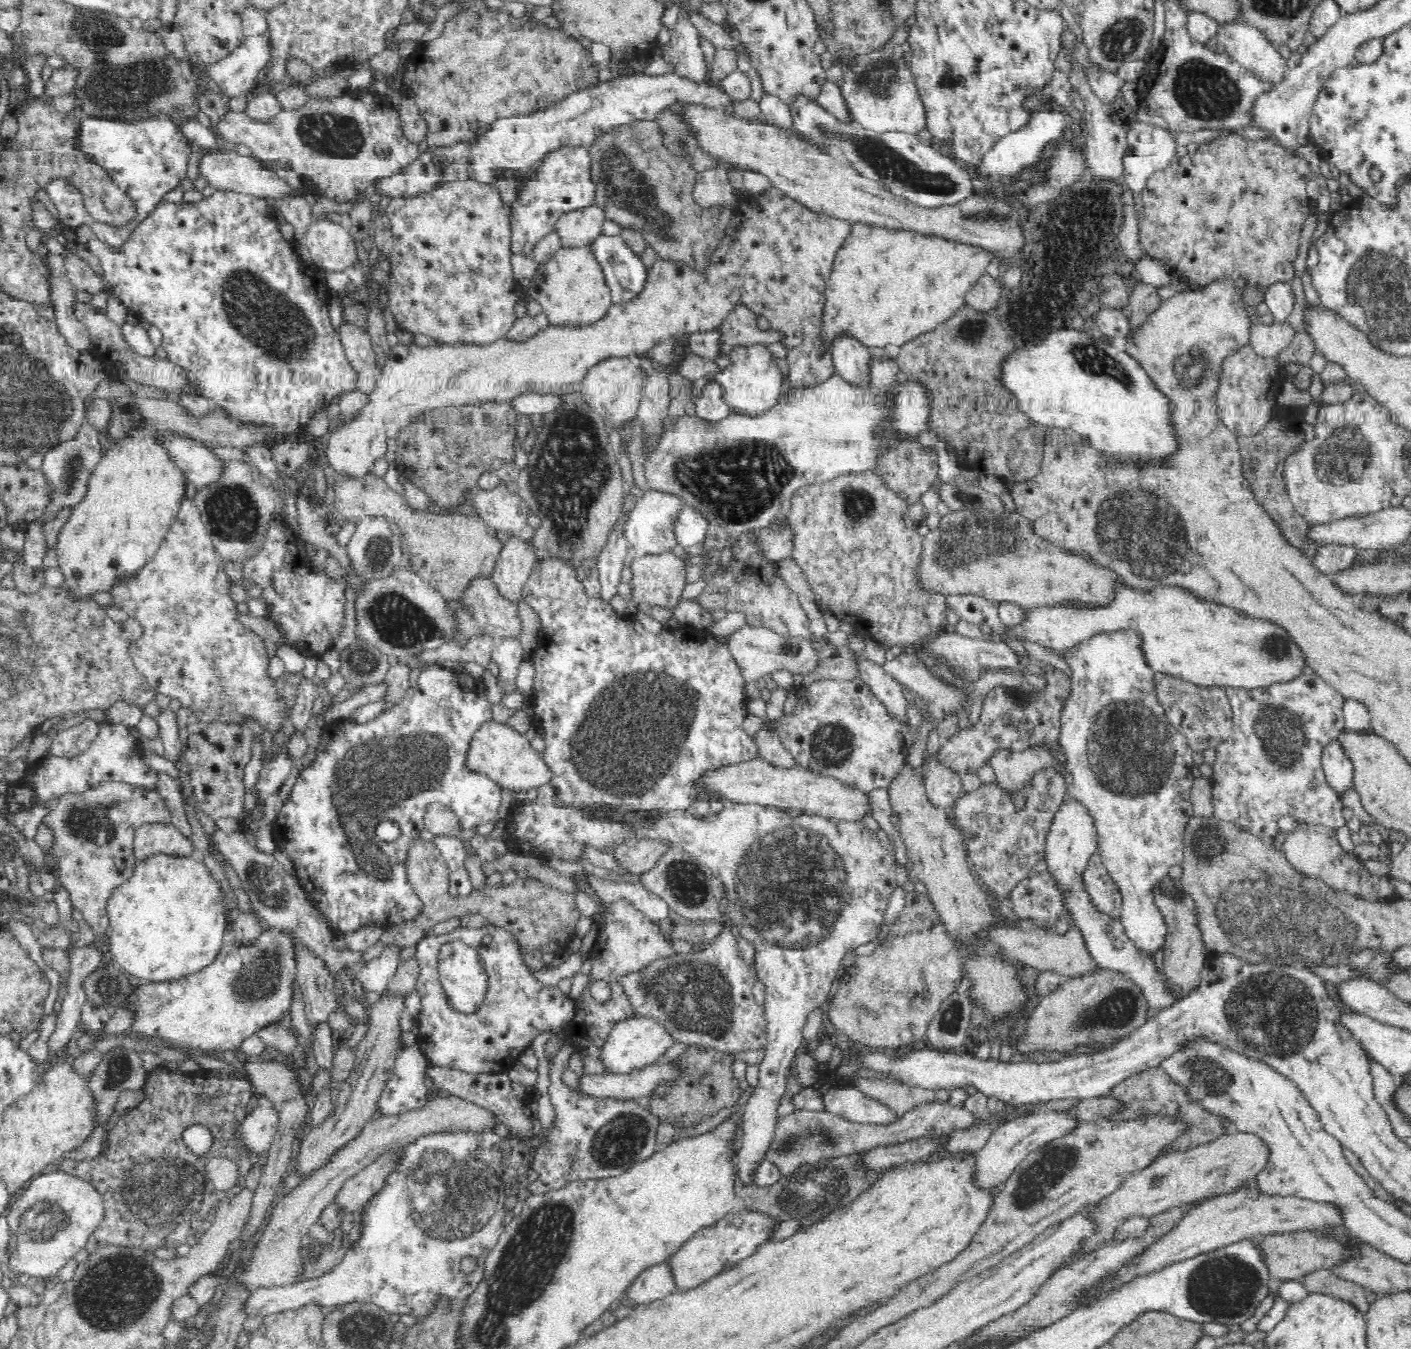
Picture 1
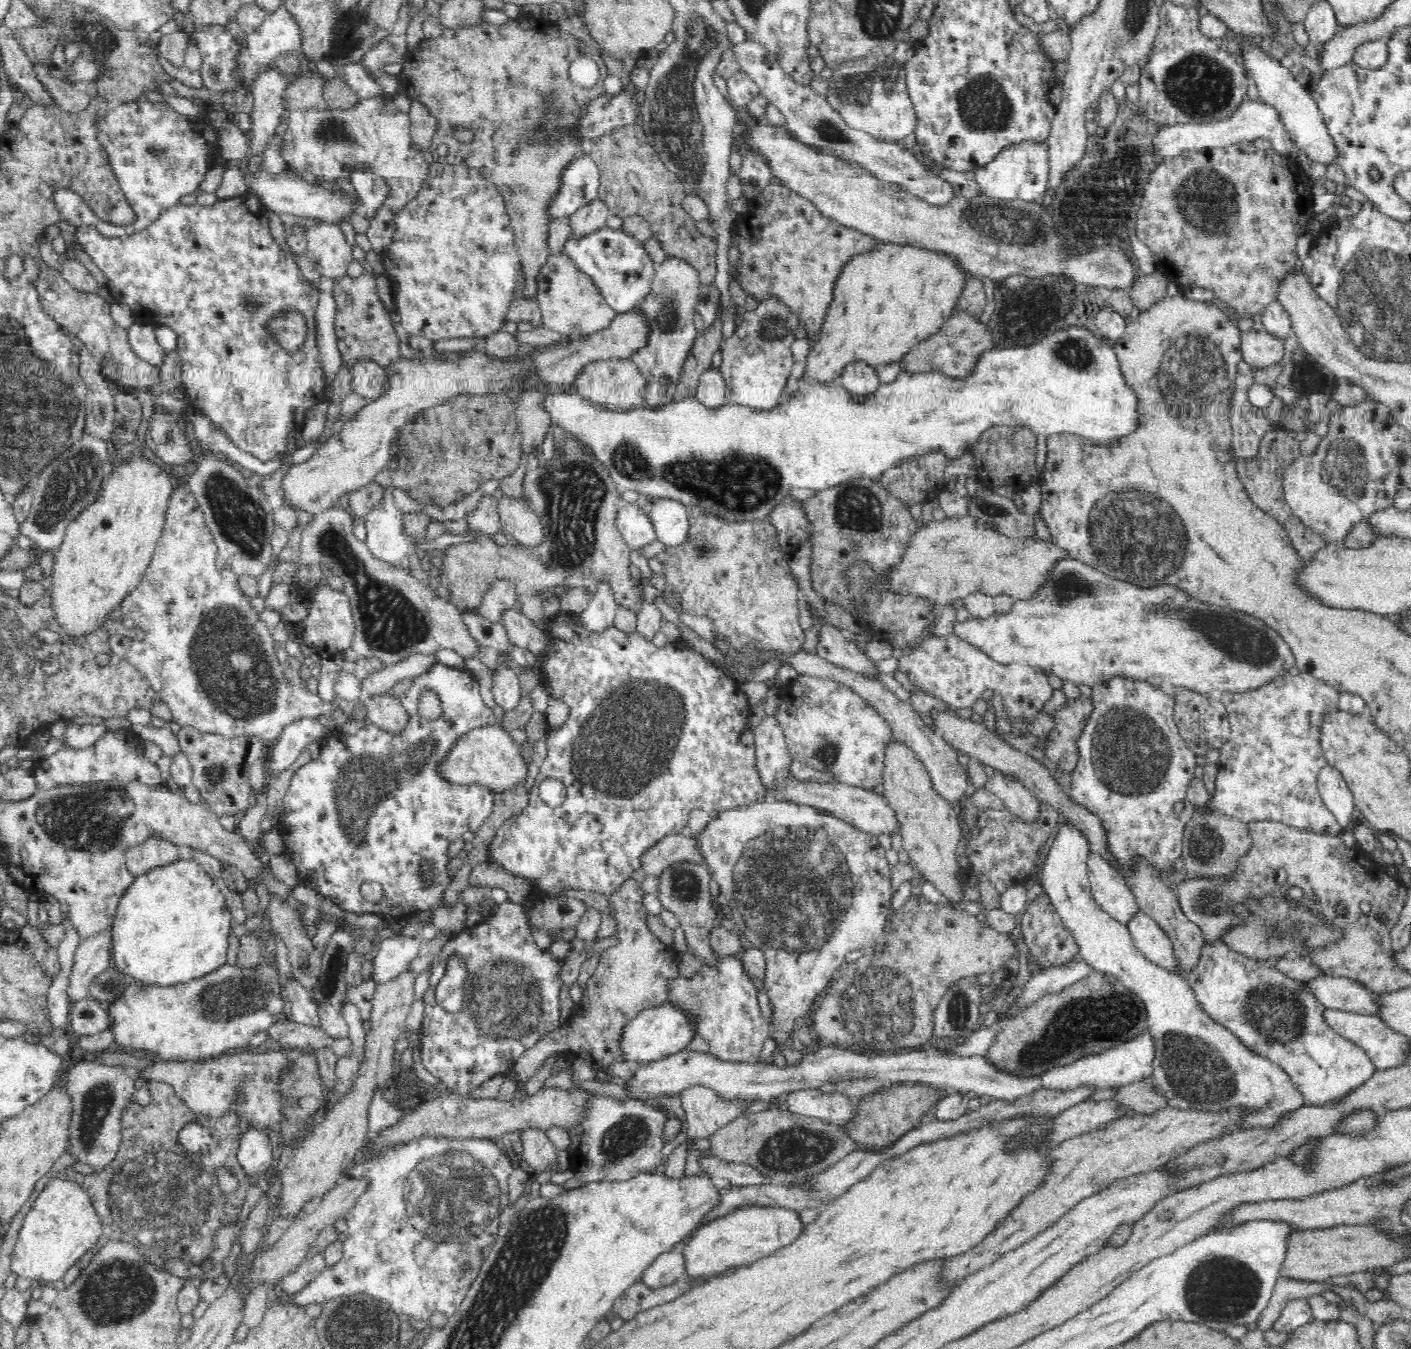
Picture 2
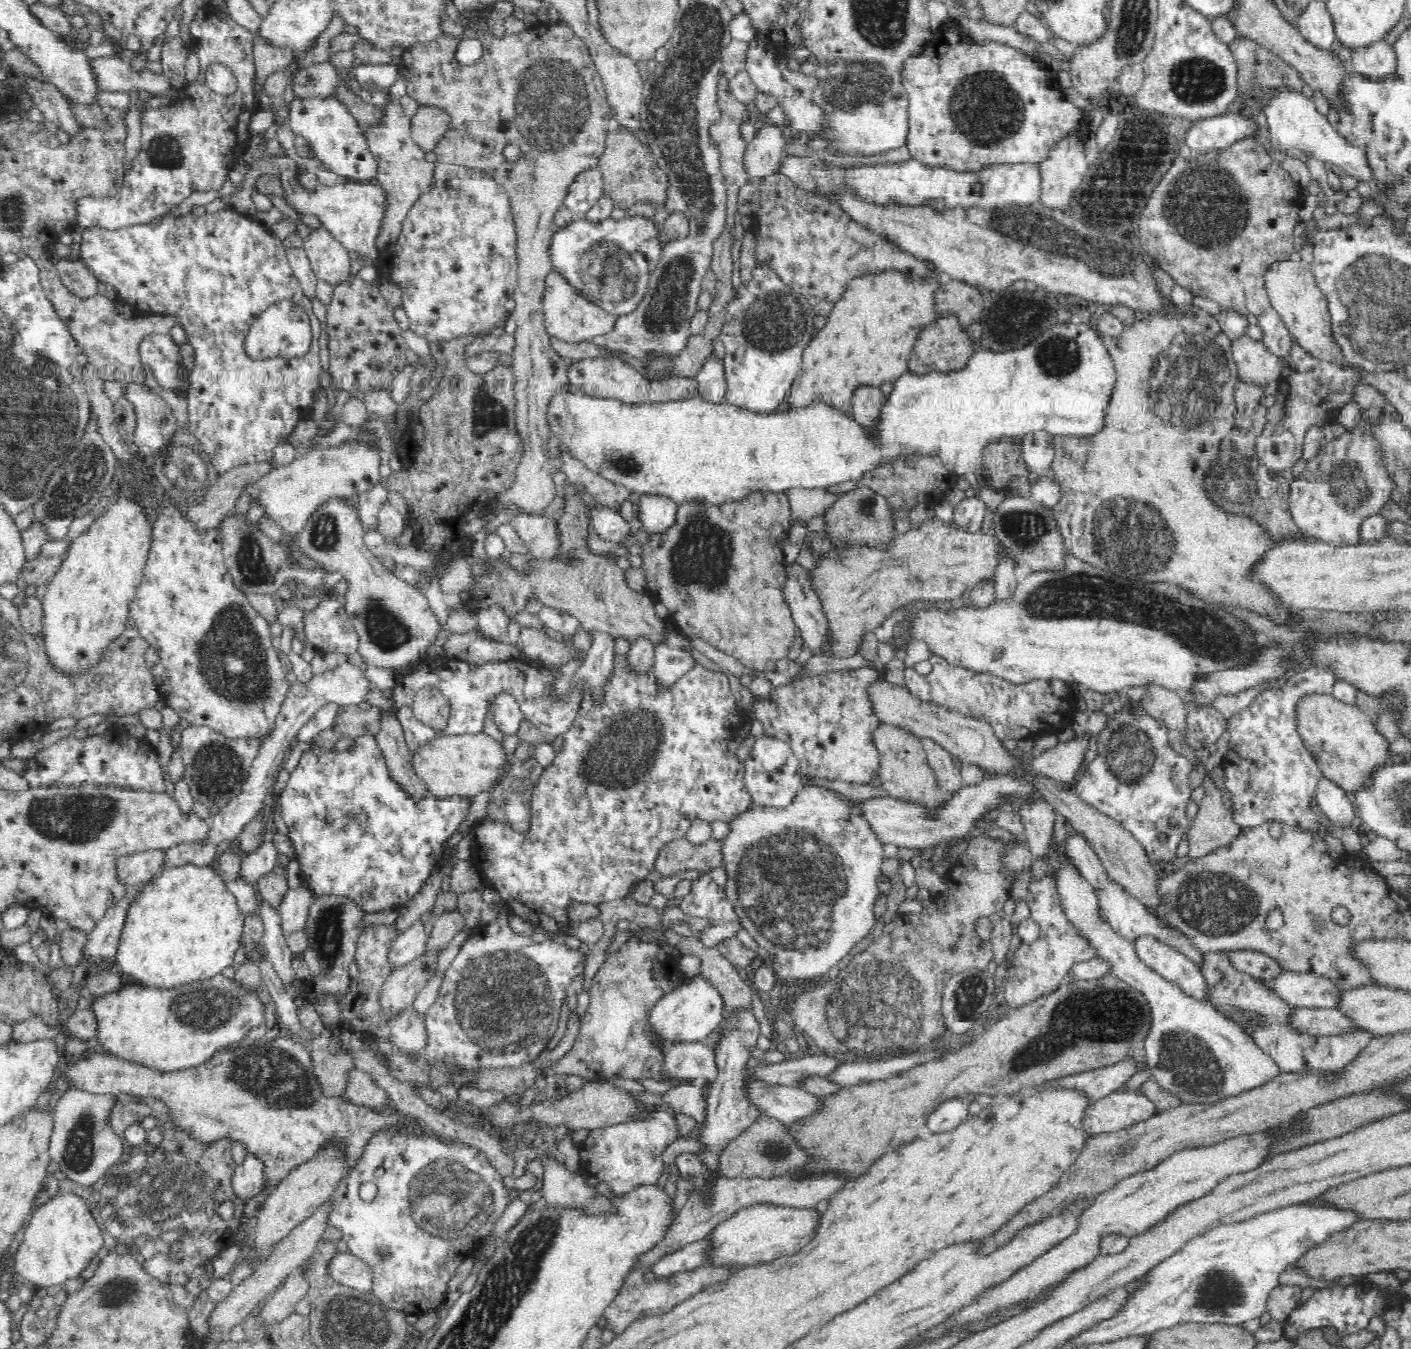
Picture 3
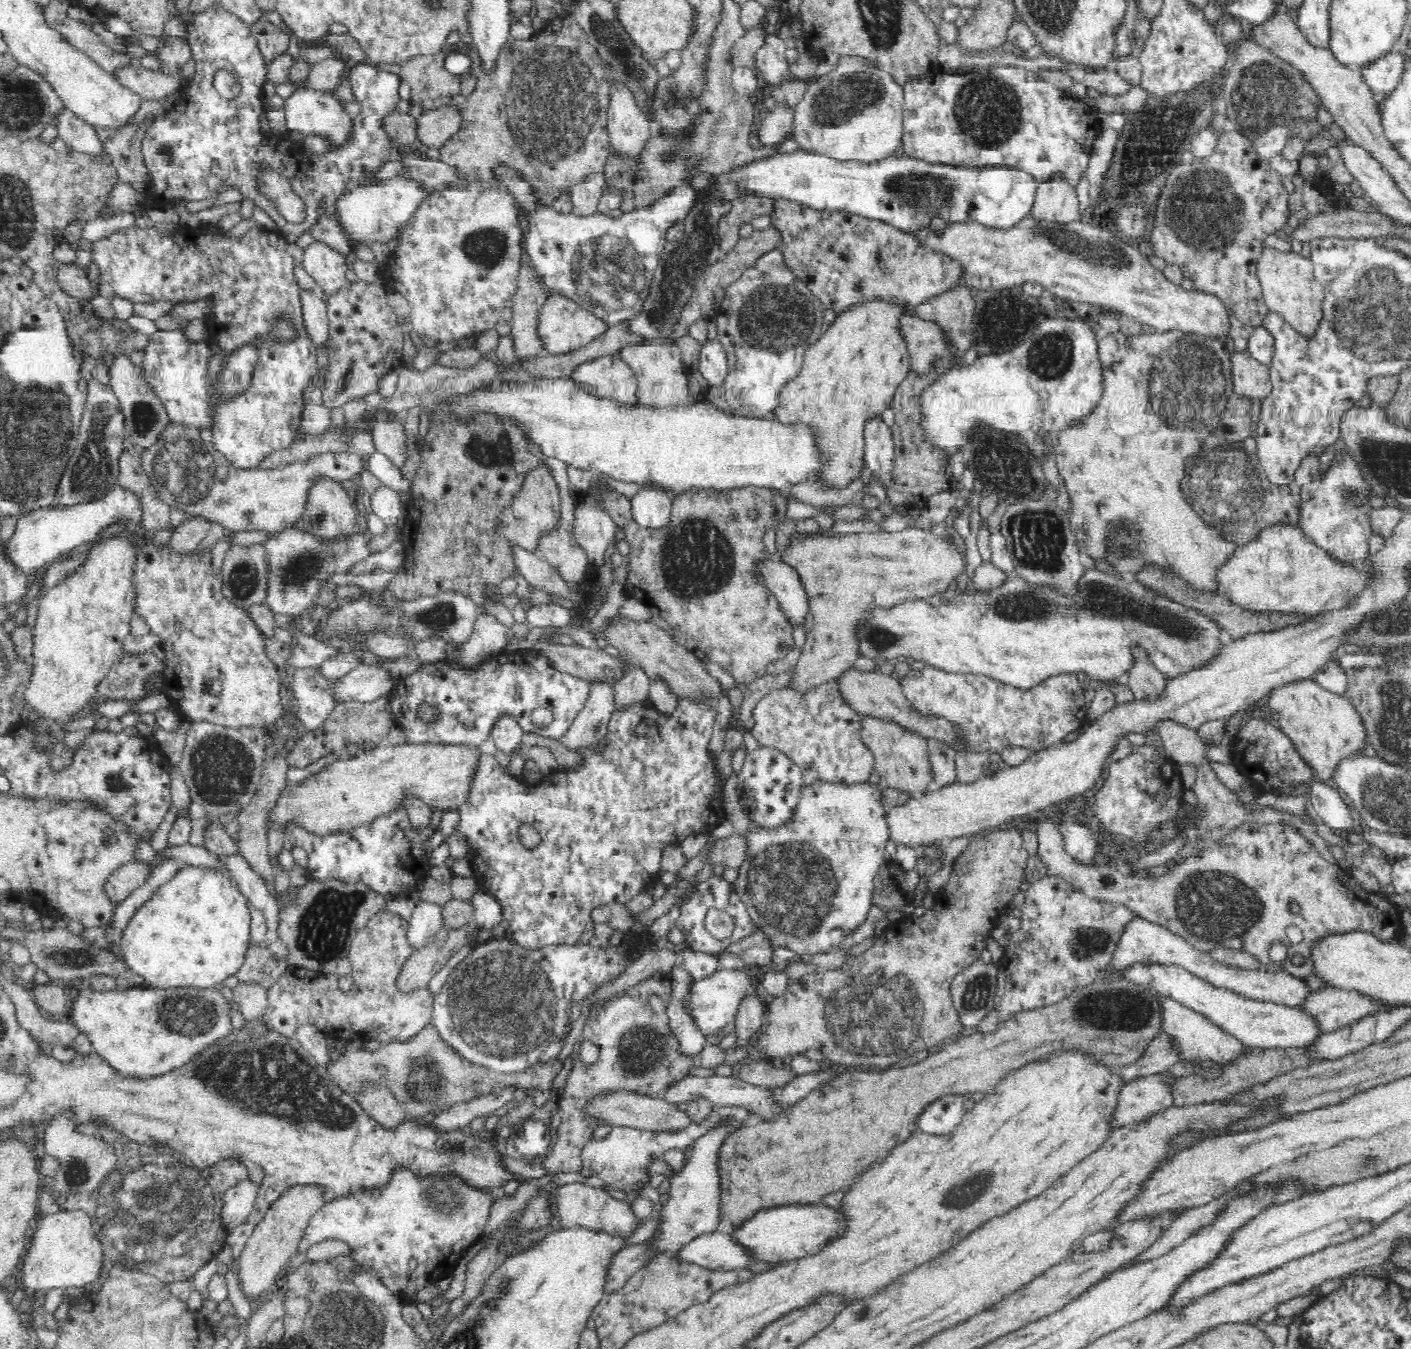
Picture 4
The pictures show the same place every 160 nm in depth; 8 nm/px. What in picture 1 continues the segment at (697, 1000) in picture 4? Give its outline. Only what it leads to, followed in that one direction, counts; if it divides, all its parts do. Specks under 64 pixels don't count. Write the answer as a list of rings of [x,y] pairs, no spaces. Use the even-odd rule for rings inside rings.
[[[634,1017],[617,1022],[606,1036],[600,1048],[599,1061],[604,1070],[612,1074],[628,1074],[661,1061],[667,1049],[673,1046],[673,1038],[663,1026],[651,1018]]]

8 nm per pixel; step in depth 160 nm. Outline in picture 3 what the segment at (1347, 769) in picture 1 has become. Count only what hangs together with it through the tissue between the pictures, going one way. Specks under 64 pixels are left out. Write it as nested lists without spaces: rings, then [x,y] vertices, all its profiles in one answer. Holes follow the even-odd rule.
[[[1322,777],[1317,784],[1315,801],[1332,826],[1350,827],[1357,823],[1357,812],[1347,792],[1332,779]]]

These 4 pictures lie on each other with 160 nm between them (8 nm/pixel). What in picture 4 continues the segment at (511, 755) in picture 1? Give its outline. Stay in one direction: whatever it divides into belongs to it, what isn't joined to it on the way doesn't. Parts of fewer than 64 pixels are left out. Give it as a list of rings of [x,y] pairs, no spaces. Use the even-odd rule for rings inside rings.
[[[406,742],[403,745],[392,745],[384,743],[368,751],[359,751],[350,759],[332,762],[317,774],[308,776],[298,784],[286,787],[270,814],[270,824],[278,823],[283,826],[286,821],[292,819],[296,823],[302,823],[308,831],[314,831],[320,835],[344,833],[358,825],[369,823],[382,813],[389,813],[396,807],[402,806],[401,802],[406,793],[416,793],[433,809],[455,809],[462,806],[472,792],[472,782],[478,772],[478,760],[480,760],[479,747],[466,744]]]

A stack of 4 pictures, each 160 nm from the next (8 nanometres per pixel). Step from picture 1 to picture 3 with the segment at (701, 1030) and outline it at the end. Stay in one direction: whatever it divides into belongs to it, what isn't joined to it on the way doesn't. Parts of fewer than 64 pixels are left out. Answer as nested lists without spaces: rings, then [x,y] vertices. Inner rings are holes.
[[[742,1005],[733,1011],[725,1009],[722,1024],[720,1022],[720,1038],[714,1046],[715,1062],[718,1066],[718,1078],[707,1089],[706,1124],[697,1133],[698,1140],[706,1145],[706,1152],[700,1157],[712,1169],[720,1169],[717,1162],[717,1152],[731,1139],[739,1135],[753,1120],[760,1115],[760,1107],[746,1095],[744,1089],[744,1072],[752,1059],[752,1047],[757,1047],[760,1032],[760,1022],[754,1016],[752,1005]]]

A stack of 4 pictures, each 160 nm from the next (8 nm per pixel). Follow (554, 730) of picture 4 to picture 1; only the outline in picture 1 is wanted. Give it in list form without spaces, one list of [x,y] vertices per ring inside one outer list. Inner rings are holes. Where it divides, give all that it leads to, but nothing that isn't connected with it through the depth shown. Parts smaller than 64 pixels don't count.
[[[436,664],[424,667],[415,683],[416,686],[409,687],[403,698],[395,705],[382,711],[374,720],[368,720],[366,724],[350,722],[349,719],[335,723],[325,723],[323,734],[316,748],[316,758],[304,770],[300,771],[295,785],[291,788],[288,799],[282,806],[280,814],[278,814],[278,818],[272,824],[277,846],[286,850],[286,854],[292,858],[294,870],[296,870],[295,877],[298,879],[300,886],[306,891],[308,898],[313,900],[319,912],[326,916],[331,929],[343,936],[357,932],[360,928],[367,925],[394,928],[396,925],[402,924],[404,920],[416,920],[422,914],[424,903],[415,894],[414,887],[407,880],[407,870],[405,867],[405,852],[407,851],[408,843],[414,838],[432,841],[441,851],[449,868],[450,894],[455,898],[469,895],[473,891],[472,880],[470,880],[470,873],[465,867],[468,852],[466,847],[464,848],[462,840],[458,838],[457,834],[435,835],[431,833],[425,827],[423,816],[426,814],[428,804],[439,802],[450,807],[451,811],[458,816],[460,830],[468,830],[492,820],[500,806],[500,790],[502,790],[502,787],[485,774],[472,771],[468,767],[468,750],[470,750],[470,742],[474,738],[474,734],[476,734],[476,731],[484,722],[493,720],[491,707],[486,700],[485,689],[481,681],[475,680],[465,673],[458,672],[457,670],[448,670]]]

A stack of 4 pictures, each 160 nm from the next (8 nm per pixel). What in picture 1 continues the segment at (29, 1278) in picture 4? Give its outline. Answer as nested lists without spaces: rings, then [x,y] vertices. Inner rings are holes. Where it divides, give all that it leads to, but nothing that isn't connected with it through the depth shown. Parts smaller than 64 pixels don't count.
[[[58,1170],[43,1172],[26,1180],[20,1191],[14,1194],[14,1205],[6,1212],[9,1223],[9,1236],[17,1236],[14,1248],[9,1248],[9,1268],[20,1273],[27,1273],[39,1280],[56,1274],[74,1255],[85,1248],[90,1234],[105,1218],[105,1201],[103,1194],[95,1184],[84,1178]]]

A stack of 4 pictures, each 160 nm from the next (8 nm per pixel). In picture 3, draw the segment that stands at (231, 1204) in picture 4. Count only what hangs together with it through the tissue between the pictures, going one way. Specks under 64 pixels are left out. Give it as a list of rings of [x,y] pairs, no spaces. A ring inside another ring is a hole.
[[[248,1151],[242,1164],[236,1165],[232,1184],[234,1192],[245,1203],[252,1199],[260,1198],[265,1190],[266,1163],[256,1153]]]

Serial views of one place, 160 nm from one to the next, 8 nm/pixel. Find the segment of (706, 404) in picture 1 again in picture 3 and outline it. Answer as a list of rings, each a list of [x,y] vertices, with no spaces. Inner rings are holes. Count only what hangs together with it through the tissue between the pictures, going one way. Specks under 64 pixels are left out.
[[[714,353],[706,359],[695,378],[698,395],[711,403],[722,404],[726,402],[727,382],[722,359]]]

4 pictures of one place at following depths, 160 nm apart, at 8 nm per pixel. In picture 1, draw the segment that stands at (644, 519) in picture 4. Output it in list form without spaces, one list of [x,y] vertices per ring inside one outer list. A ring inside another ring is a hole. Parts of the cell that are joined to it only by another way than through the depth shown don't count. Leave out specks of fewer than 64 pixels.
[[[686,505],[679,515],[674,531],[682,547],[687,548],[694,544],[703,543],[706,538],[709,520],[696,508]]]

